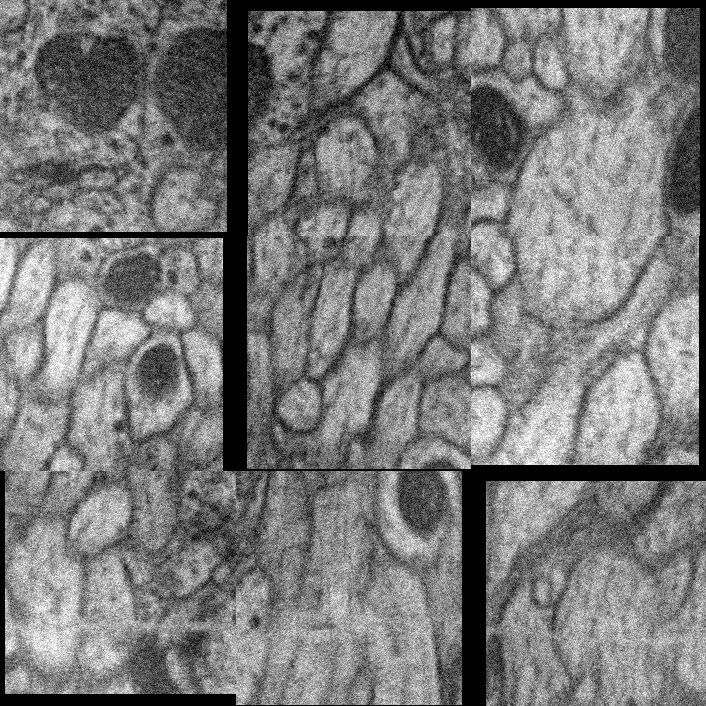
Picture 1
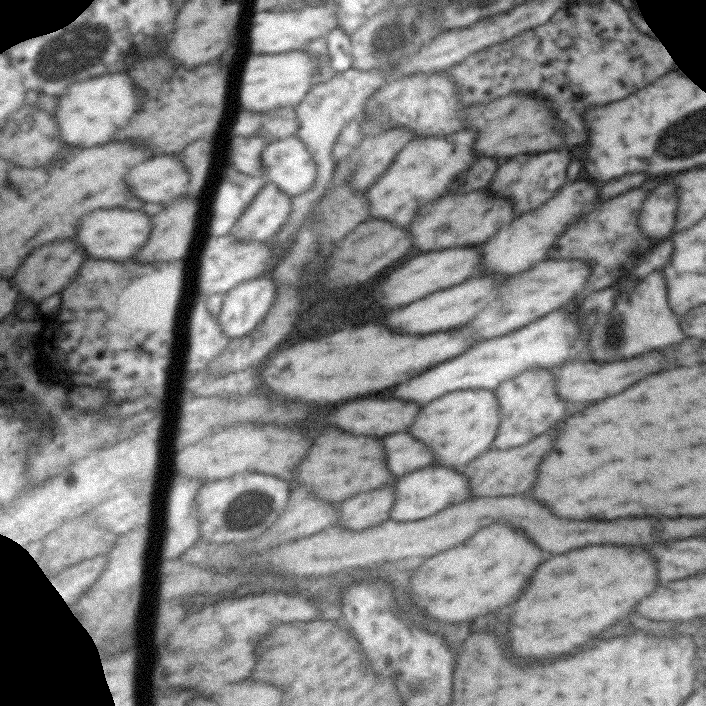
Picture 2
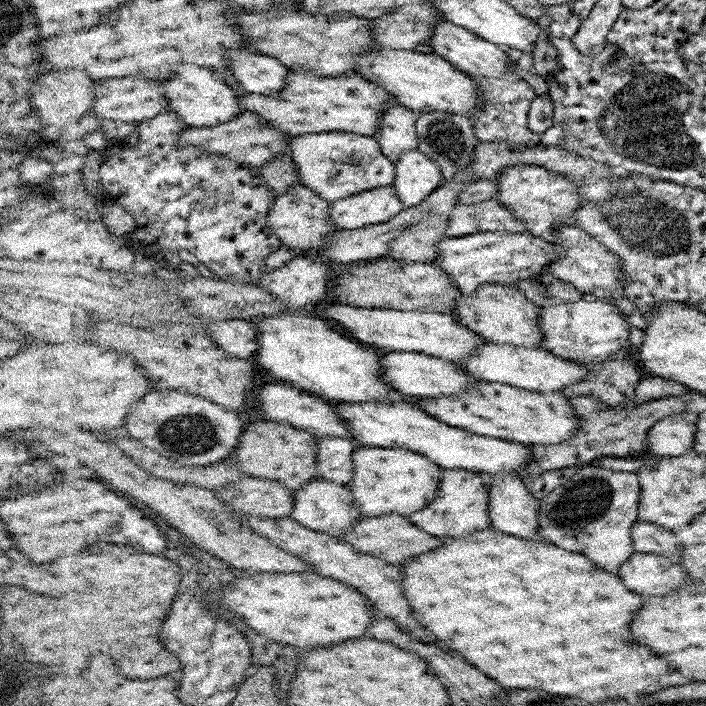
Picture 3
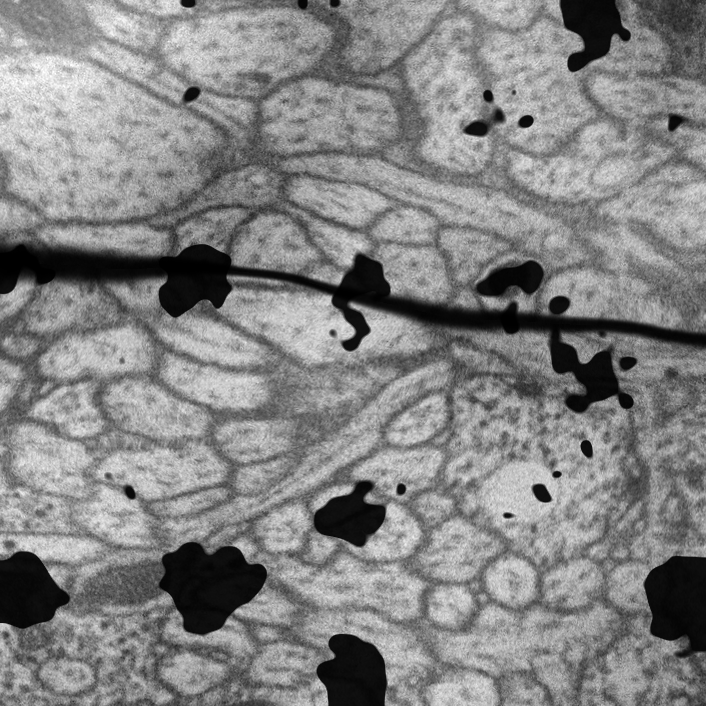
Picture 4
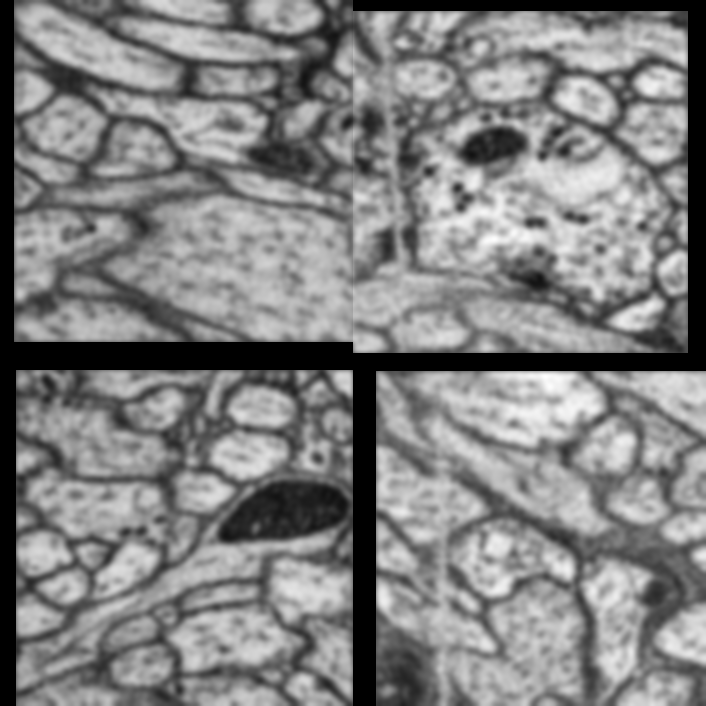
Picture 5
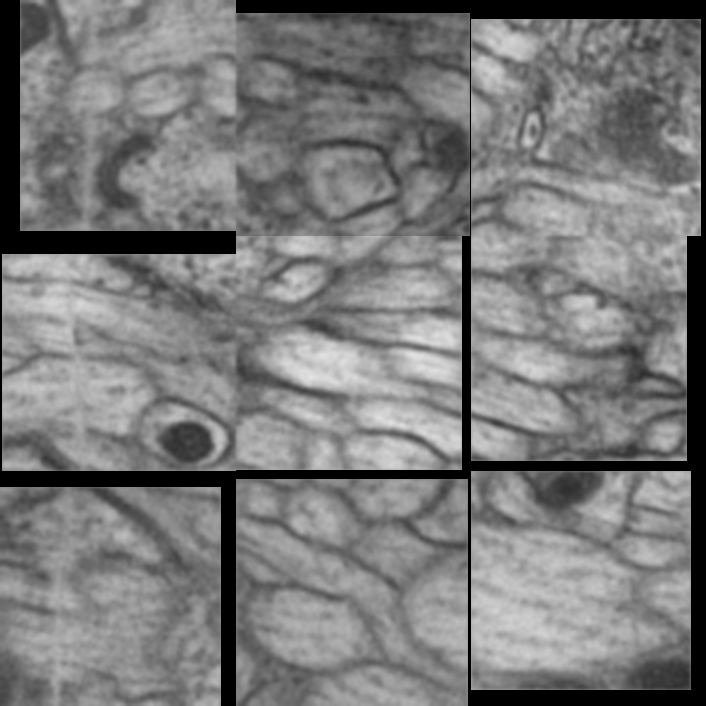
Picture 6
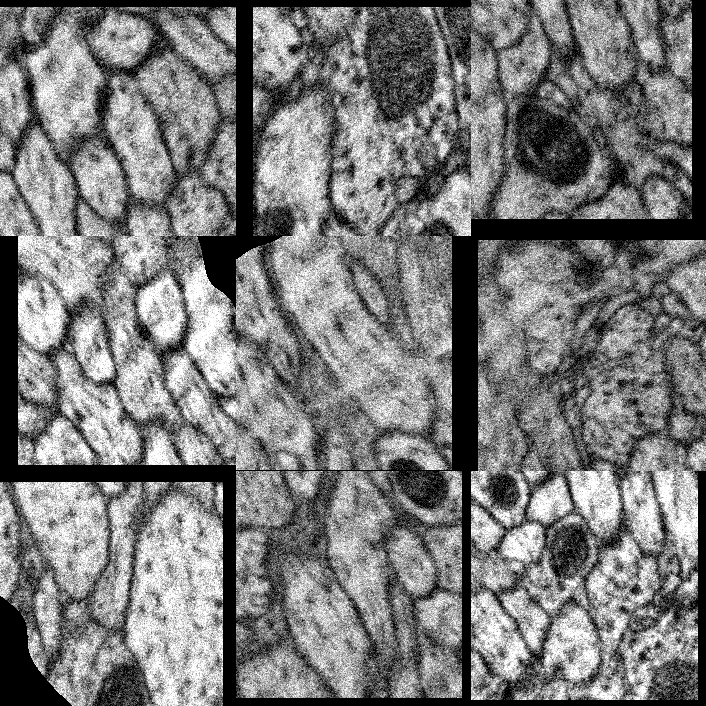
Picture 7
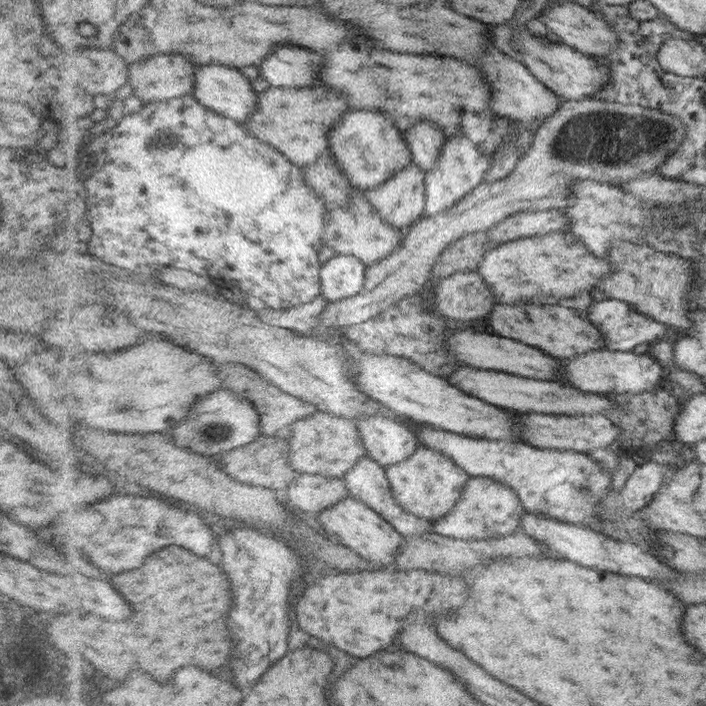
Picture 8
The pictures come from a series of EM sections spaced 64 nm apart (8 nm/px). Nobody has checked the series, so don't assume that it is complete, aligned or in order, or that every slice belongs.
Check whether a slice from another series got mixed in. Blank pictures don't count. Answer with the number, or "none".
none

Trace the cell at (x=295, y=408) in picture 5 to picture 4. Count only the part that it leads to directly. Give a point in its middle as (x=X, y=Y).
(x=187, y=674)

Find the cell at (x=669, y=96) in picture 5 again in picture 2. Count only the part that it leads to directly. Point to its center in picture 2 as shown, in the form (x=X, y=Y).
(x=164, y=178)

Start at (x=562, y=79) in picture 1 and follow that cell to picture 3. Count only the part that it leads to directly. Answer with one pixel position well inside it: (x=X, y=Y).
(x=649, y=575)

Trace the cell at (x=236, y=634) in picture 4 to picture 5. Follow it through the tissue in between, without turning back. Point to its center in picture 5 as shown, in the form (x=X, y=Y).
(x=244, y=457)

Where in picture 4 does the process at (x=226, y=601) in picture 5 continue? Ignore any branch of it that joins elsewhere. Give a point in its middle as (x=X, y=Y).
(x=187, y=504)

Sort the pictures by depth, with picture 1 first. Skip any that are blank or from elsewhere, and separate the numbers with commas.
1, 7, 3, 6, 2, 4, 8, 5

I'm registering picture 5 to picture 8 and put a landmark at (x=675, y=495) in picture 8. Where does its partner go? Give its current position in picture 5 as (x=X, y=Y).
(x=329, y=129)

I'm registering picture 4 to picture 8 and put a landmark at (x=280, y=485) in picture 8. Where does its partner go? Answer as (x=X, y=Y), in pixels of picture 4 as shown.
(x=440, y=229)

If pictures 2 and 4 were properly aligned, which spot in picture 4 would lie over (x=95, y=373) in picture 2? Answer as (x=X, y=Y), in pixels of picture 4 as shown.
(x=603, y=452)

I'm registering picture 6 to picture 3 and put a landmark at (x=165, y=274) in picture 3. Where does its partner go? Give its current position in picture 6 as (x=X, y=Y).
(x=164, y=298)

